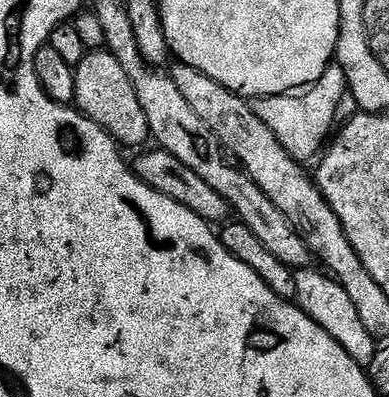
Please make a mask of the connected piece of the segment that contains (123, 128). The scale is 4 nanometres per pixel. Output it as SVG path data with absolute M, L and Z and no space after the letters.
M104 48L90 51L81 60L81 64L74 67L74 71L77 84L74 105L79 113L93 120L105 133L110 134L120 147L142 147L142 142L151 138L149 120L145 120L145 112L137 101L137 92L133 92L133 84L129 84L125 68L117 64L117 60L108 50Z

